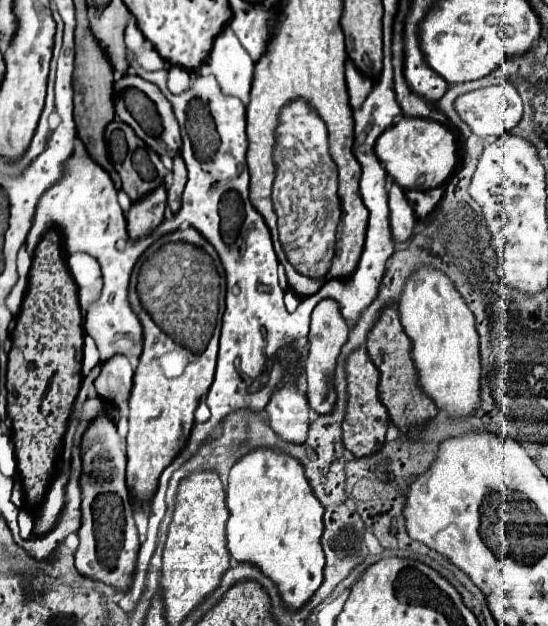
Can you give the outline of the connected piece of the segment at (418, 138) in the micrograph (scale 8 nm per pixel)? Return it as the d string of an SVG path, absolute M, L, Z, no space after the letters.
M402 117L396 125L386 129L376 141L376 157L384 163L386 173L404 189L404 191L430 191L440 187L454 171L458 159L458 147L454 133L430 119L420 117Z

